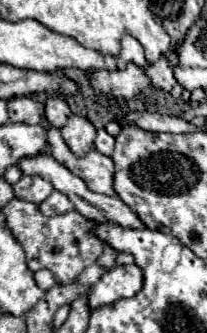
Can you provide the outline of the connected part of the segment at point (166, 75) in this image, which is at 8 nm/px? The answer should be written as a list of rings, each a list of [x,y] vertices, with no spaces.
[[[175,44],[171,50],[167,50],[157,64],[147,68],[147,74],[149,74],[151,82],[153,82],[153,86],[163,90],[163,92],[171,92],[171,88],[177,84],[177,80],[173,76],[173,68],[177,64],[177,54],[175,54],[177,46],[179,44]]]

